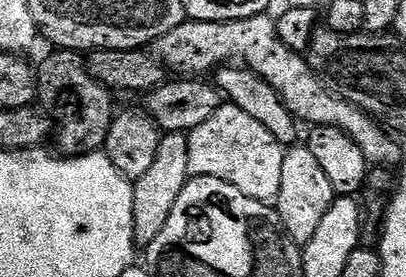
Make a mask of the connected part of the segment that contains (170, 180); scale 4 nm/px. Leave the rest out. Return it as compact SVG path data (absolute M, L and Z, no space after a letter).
M166 132L159 142L159 150L155 153L155 162L133 184L133 229L138 249L149 247L155 238L159 238L163 226L167 226L167 218L171 218L171 210L175 210L175 202L179 202L179 194L183 194L191 177L187 170L187 150L189 138L183 132Z

